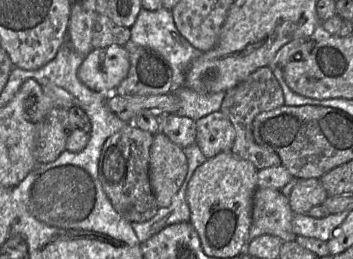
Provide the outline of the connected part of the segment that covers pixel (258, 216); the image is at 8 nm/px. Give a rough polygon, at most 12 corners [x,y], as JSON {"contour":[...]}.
{"contour":[[257,188],[248,243],[259,235],[295,240],[288,197]]}

